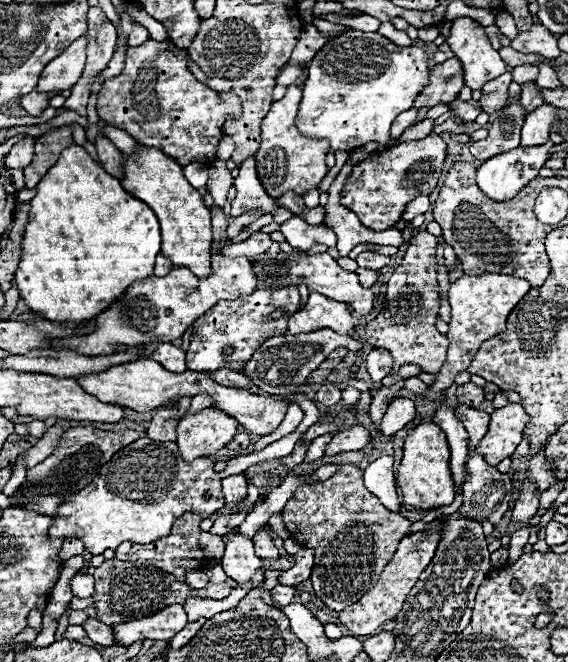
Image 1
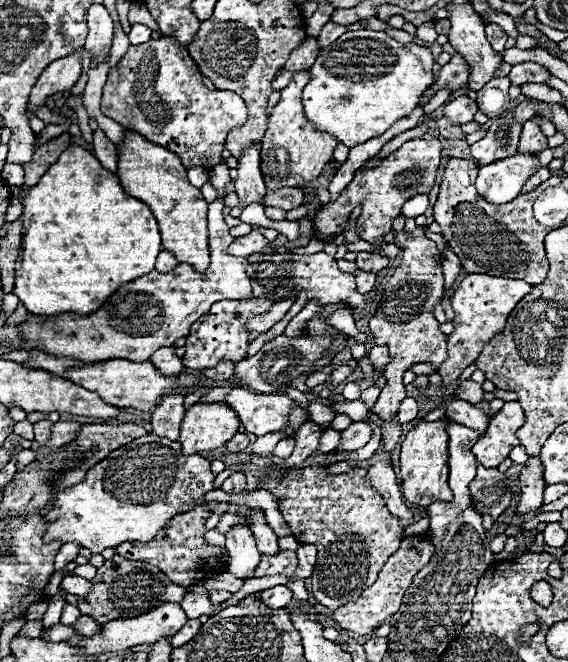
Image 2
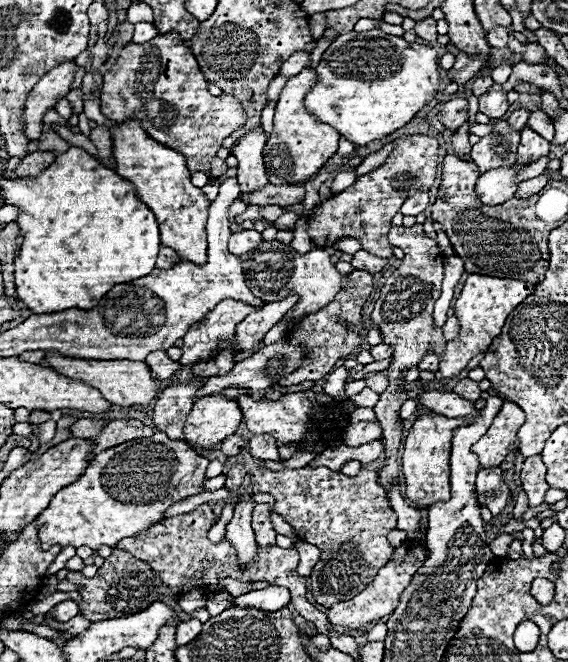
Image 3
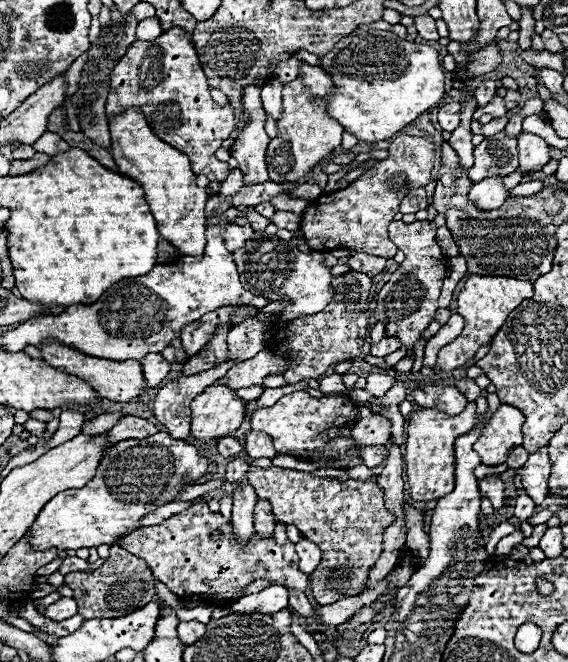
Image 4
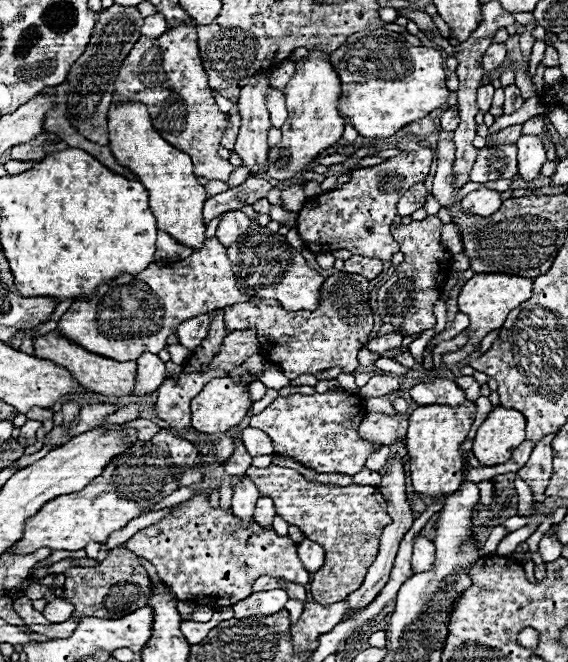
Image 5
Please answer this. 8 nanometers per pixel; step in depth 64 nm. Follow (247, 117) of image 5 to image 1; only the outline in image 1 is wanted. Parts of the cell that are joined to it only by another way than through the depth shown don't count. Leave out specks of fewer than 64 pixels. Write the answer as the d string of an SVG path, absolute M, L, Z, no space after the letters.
M250 156L240 164L240 174L236 176L234 186L236 186L236 198L232 202L232 212L230 212L232 216L240 216L254 208L260 208L264 214L276 210L274 200L264 192L264 186L260 184L254 156Z

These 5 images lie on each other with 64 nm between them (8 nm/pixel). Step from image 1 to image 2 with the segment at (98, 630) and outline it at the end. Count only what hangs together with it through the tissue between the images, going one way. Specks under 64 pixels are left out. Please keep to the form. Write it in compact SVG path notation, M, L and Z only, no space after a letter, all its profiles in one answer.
M82 614L74 624L70 624L72 628L76 628L76 632L78 634L82 634L82 636L92 636L92 634L96 634L98 632L98 628L100 628L100 624L96 624L90 616L86 616L86 614Z

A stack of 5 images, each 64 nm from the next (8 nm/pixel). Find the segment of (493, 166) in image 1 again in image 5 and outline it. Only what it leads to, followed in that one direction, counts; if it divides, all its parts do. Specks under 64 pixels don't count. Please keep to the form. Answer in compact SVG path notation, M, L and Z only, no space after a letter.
M476 190L476 192L470 192L464 200L462 200L462 208L464 212L474 212L476 216L490 216L494 214L498 208L502 206L502 200L500 200L500 192L494 192L494 190Z

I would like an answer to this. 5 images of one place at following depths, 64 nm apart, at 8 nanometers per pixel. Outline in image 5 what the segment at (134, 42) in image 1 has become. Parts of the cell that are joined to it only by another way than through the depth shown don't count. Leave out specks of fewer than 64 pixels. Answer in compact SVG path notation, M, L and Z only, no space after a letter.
M160 14L148 16L148 18L144 20L144 26L142 26L142 34L144 34L144 36L150 36L150 38L158 38L158 36L162 36L166 30L168 30L168 24L166 24L164 16L160 16Z

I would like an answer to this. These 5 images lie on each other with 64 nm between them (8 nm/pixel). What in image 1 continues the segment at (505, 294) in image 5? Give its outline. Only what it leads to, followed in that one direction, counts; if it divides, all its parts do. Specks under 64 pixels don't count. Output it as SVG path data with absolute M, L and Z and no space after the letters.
M464 274L460 280L450 284L448 288L448 302L452 308L452 320L450 332L446 334L450 340L448 356L440 372L436 374L436 384L430 386L432 390L440 392L444 388L450 388L454 384L454 378L468 368L472 362L472 356L476 356L480 344L496 332L504 332L506 318L512 312L512 308L522 300L522 296L530 290L530 284L526 280L506 276L506 274L480 274L480 276L468 276Z

